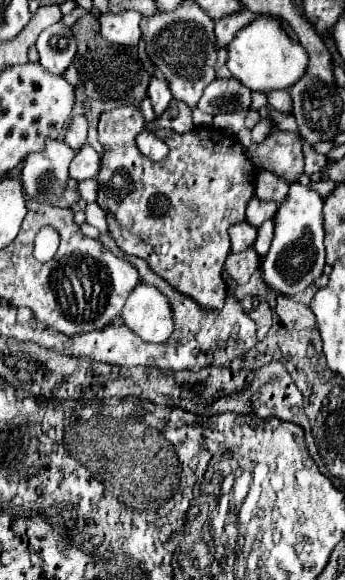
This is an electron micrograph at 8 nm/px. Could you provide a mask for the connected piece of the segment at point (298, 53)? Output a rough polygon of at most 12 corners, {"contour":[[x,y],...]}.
{"contour":[[271,16],[227,46],[227,68],[251,92],[289,90],[307,52]]}

